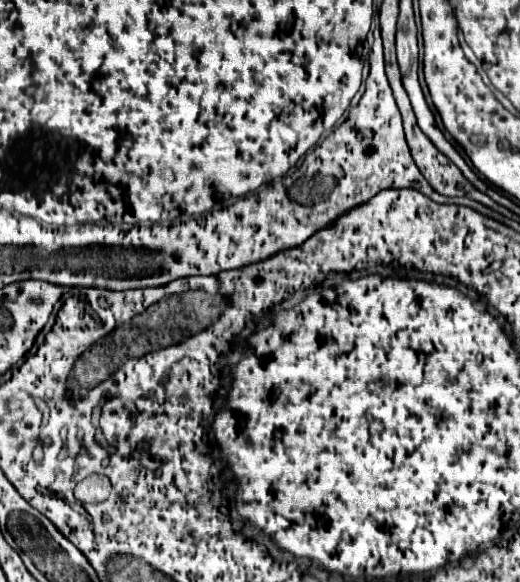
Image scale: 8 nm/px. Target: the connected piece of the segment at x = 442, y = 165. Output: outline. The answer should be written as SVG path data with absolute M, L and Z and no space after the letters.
M390 82L390 86L392 86L392 90L394 90L394 98L396 98L396 94L398 94L396 104L398 104L400 112L402 112L404 132L406 132L406 142L408 142L408 146L410 146L412 158L414 158L416 166L420 168L422 176L428 180L428 184L430 184L438 194L442 194L442 196L468 196L468 198L478 200L478 202L482 202L482 204L488 204L490 208L496 210L496 204L494 204L492 200L488 200L484 194L478 194L478 190L474 190L474 186L470 186L470 182L466 182L466 178L462 178L462 172L460 172L452 162L446 162L446 156L444 156L442 152L438 152L436 146L434 146L434 144L422 134L422 130L420 130L418 124L416 124L416 116L414 116L414 112L412 112L410 100L408 100L406 90L402 88L402 84L398 84L398 82Z

